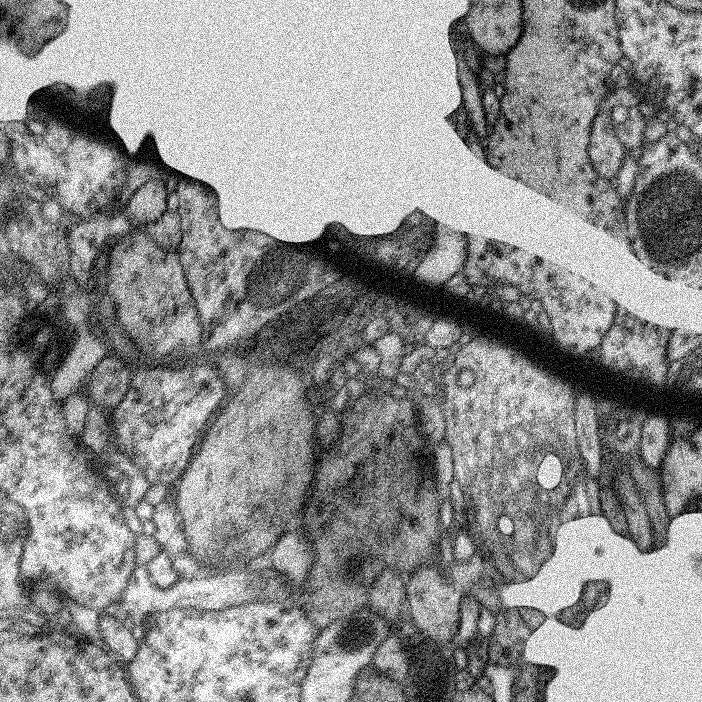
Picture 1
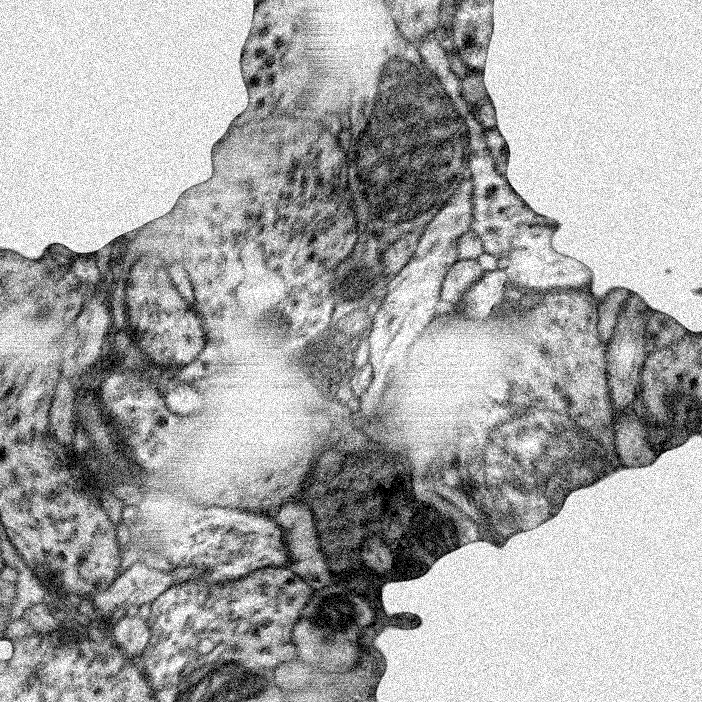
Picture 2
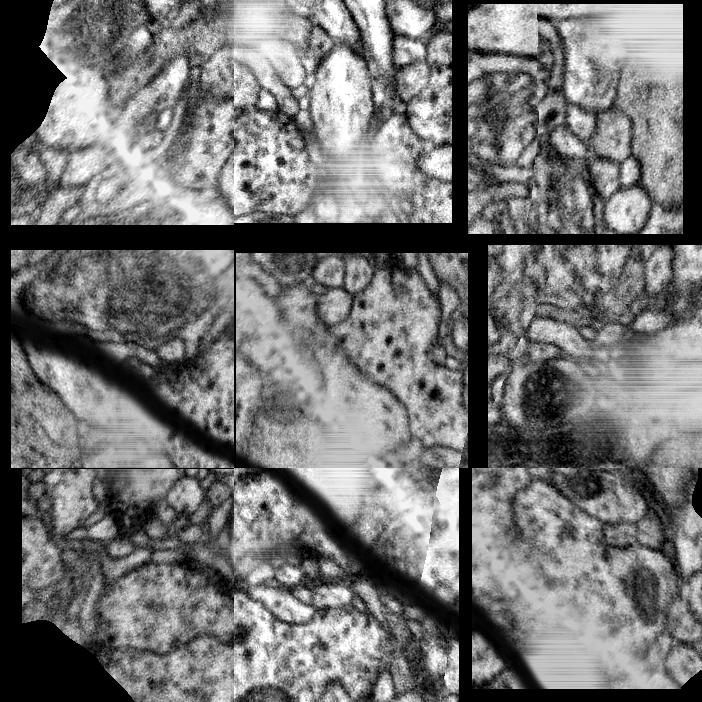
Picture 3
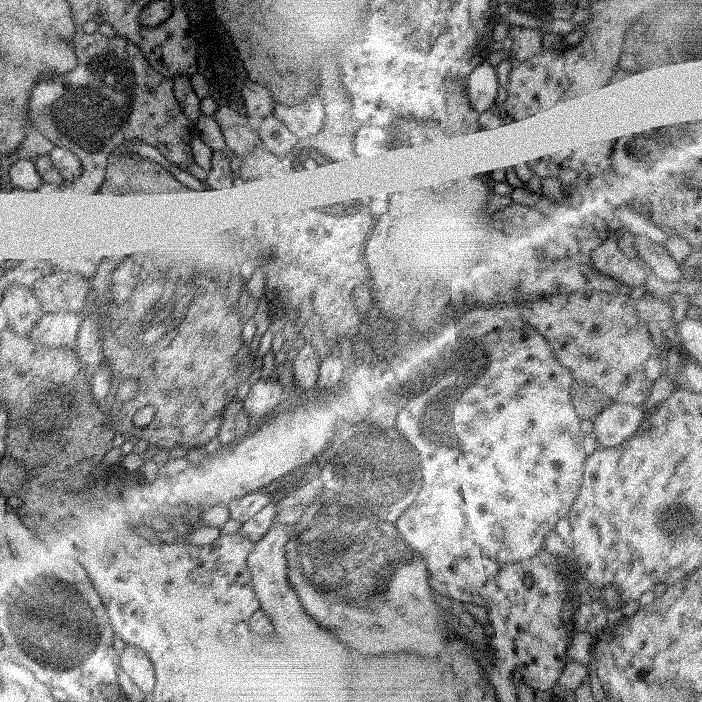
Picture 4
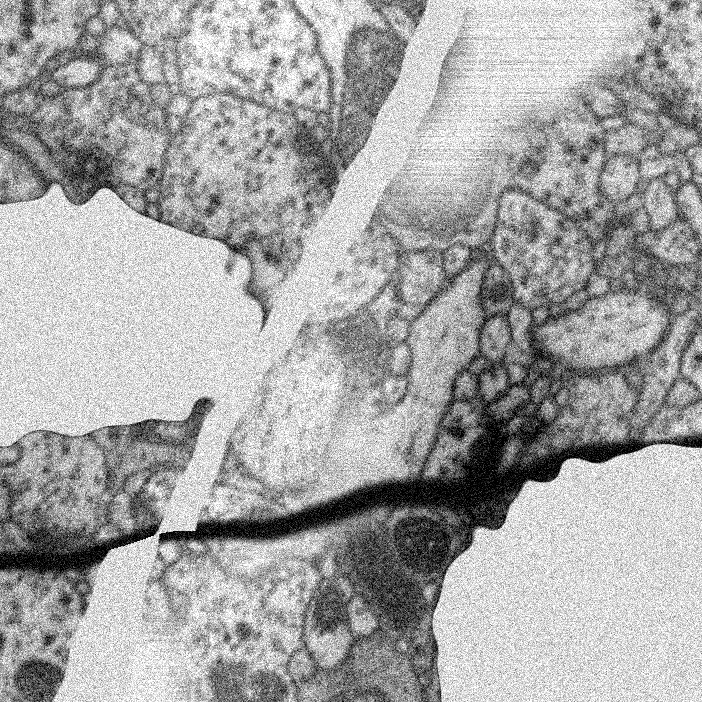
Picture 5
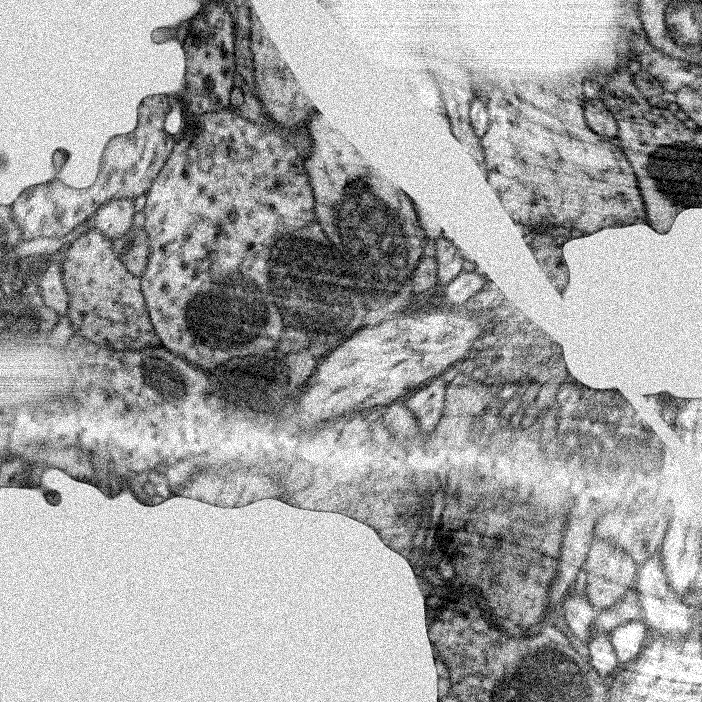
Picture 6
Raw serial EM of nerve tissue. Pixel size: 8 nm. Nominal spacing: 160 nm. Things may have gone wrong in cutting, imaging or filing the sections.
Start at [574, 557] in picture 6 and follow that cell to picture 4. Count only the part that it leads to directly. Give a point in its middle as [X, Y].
[87, 343]

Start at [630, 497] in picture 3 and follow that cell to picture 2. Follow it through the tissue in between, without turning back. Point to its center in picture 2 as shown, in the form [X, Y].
[327, 643]

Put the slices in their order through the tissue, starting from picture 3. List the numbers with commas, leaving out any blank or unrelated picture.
3, 5, 2, 1, 4, 6

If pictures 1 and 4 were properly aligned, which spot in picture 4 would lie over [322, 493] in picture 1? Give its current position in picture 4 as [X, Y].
[355, 249]

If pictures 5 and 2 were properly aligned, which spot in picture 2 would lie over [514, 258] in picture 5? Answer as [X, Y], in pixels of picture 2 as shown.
[479, 223]

